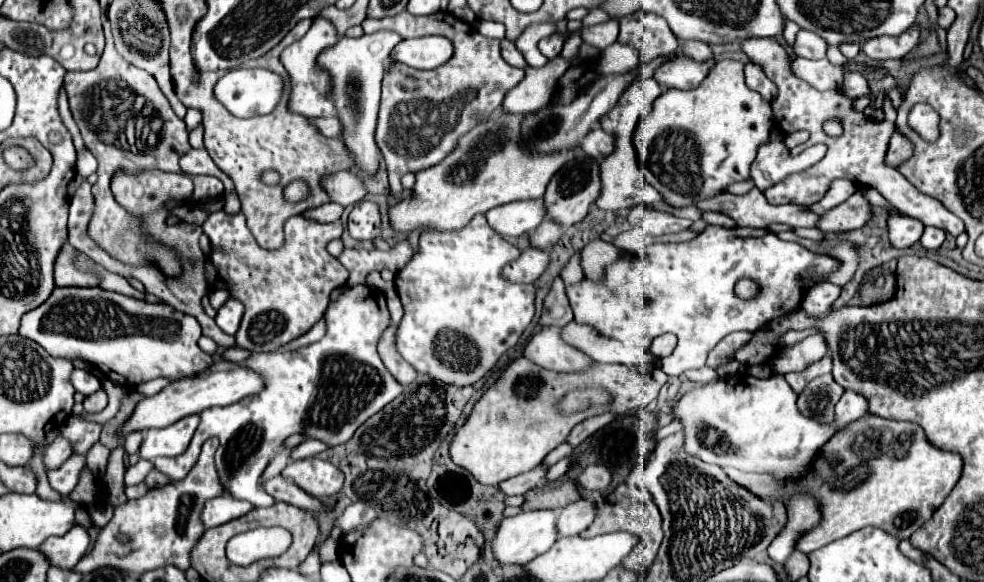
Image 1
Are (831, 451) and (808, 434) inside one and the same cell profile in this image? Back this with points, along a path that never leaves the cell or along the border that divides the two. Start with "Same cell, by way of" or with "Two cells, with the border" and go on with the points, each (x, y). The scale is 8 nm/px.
Two cells, with the border (801, 478), (810, 474), (815, 457), (818, 457), (819, 449), (832, 437), (832, 434), (845, 425), (857, 421)

